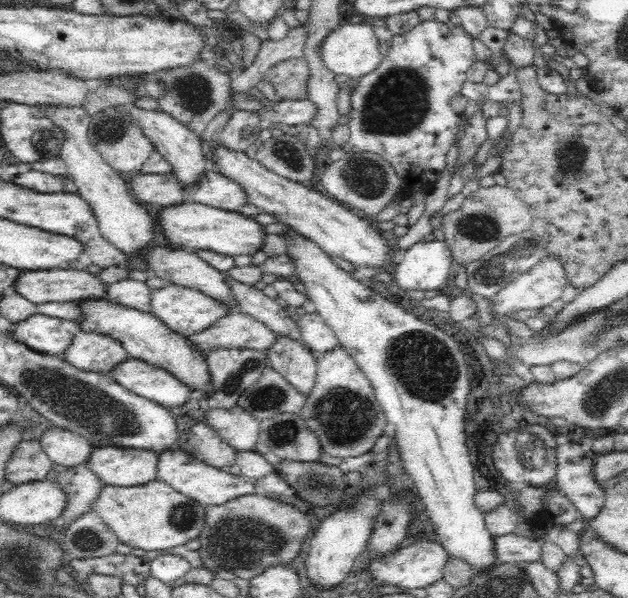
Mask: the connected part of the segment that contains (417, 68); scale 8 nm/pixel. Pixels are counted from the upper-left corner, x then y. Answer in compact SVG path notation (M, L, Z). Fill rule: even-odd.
M425 20L409 32L393 36L389 54L382 58L375 70L360 76L356 88L350 92L351 113L347 125L350 139L343 150L347 153L373 152L385 158L401 177L400 195L406 198L415 192L430 189L445 170L445 156L453 144L460 120L449 100L460 94L466 81L465 72L476 62L472 40L451 21Z

